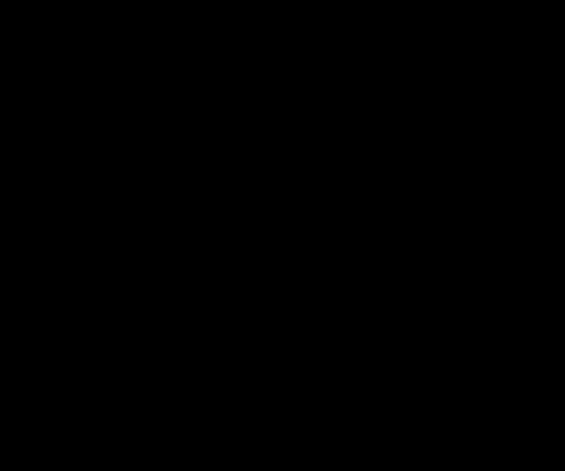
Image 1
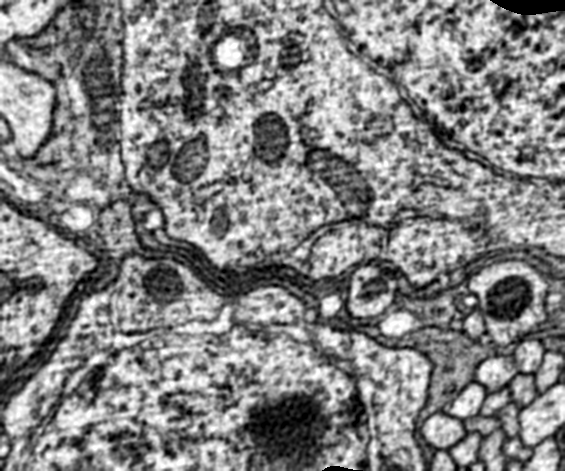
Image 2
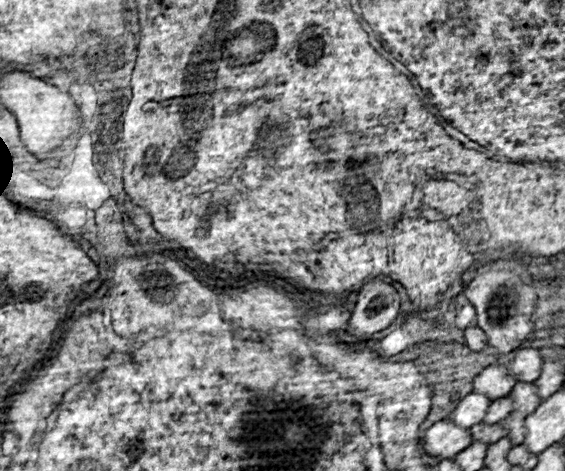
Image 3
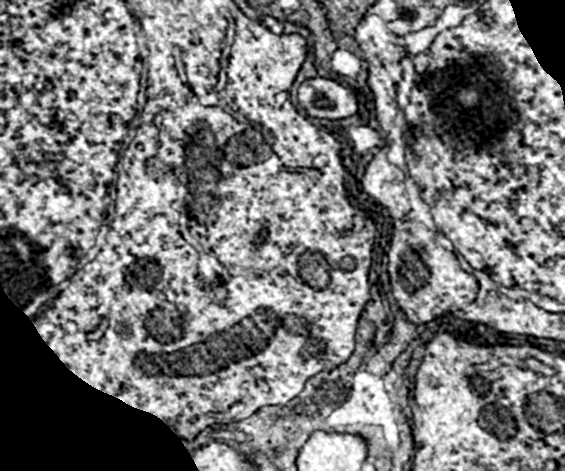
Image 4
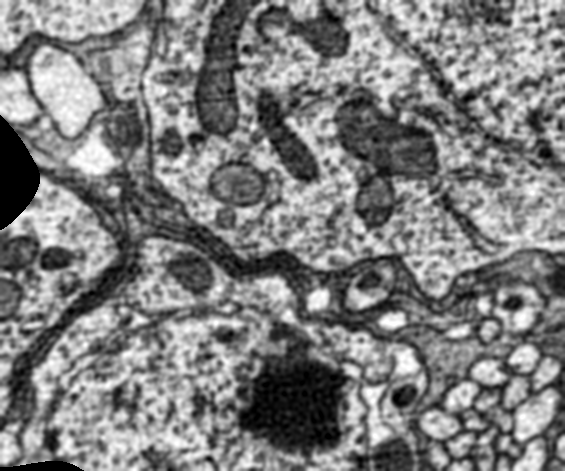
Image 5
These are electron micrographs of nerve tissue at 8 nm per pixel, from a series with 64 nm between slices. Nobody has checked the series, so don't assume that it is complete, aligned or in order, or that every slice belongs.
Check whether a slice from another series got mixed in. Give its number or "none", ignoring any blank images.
none

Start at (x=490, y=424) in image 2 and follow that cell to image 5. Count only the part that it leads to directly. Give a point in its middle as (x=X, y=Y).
(x=473, y=423)

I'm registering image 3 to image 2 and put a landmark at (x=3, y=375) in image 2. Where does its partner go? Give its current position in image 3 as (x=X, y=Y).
(x=3, y=376)

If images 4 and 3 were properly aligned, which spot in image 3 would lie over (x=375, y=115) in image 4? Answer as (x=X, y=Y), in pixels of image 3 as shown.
(x=332, y=346)

